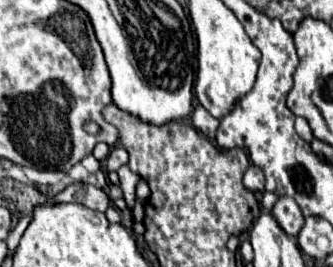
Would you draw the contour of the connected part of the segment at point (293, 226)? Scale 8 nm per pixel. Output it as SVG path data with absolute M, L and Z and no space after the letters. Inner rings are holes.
M280 197L272 209L272 215L274 219L278 221L278 225L290 235L290 237L296 237L298 231L302 229L304 225L304 215L298 207L298 203L290 197Z

